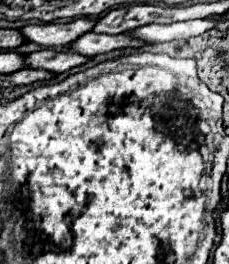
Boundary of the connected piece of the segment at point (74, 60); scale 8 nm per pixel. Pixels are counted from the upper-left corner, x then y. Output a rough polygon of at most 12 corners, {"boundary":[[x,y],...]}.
{"boundary":[[69,48],[39,50],[27,56],[27,66],[67,72],[89,62],[89,56]]}

